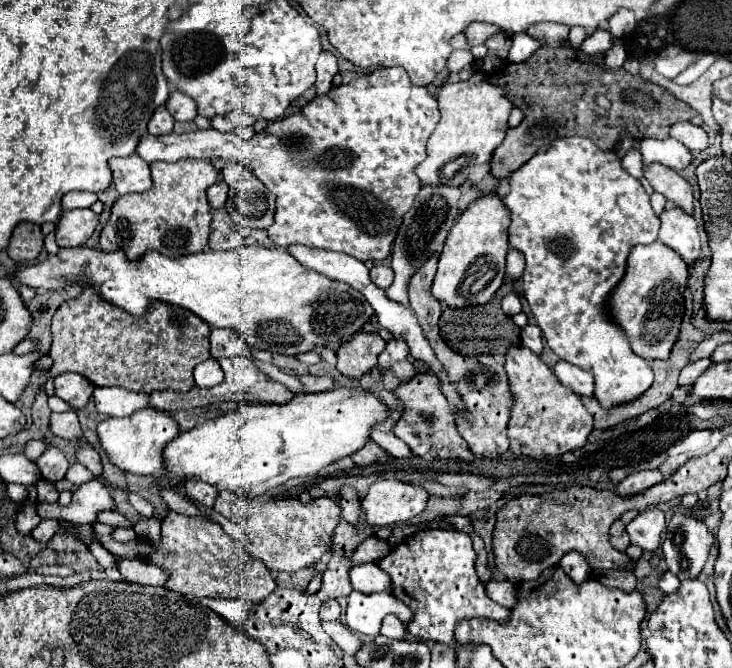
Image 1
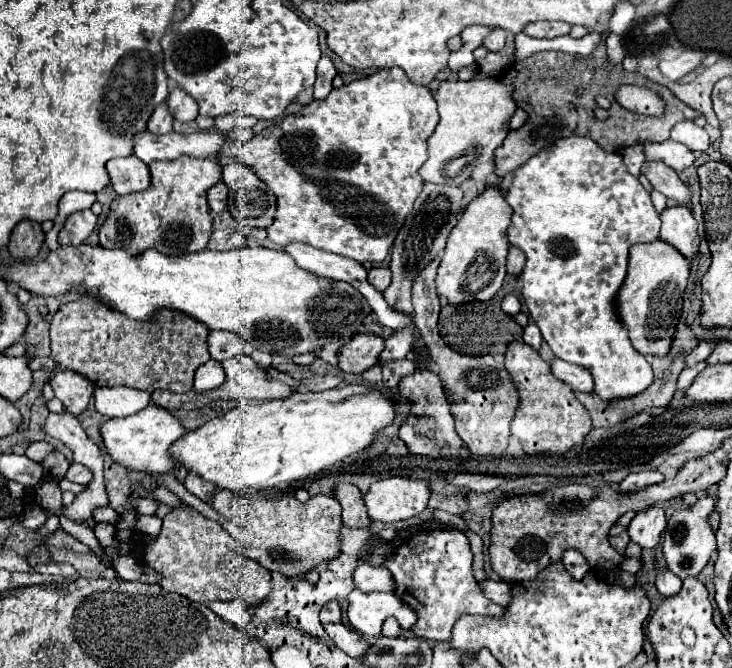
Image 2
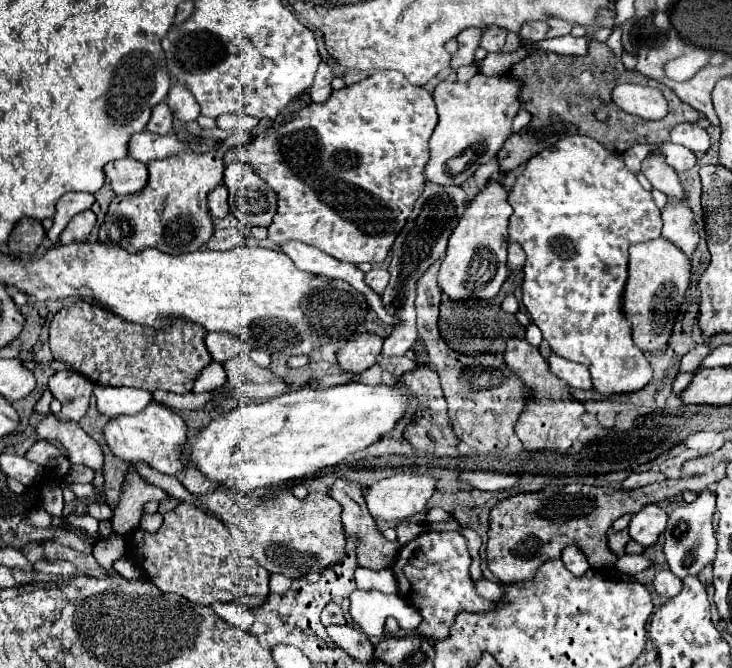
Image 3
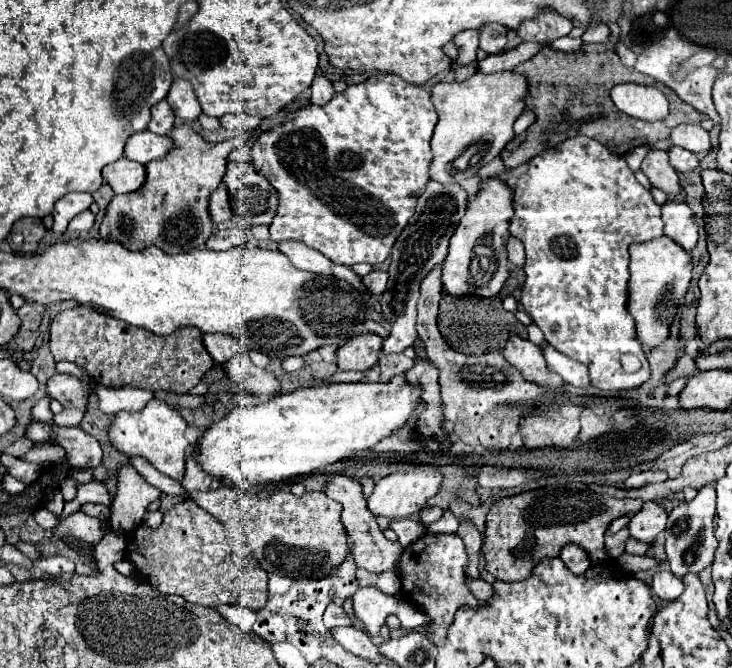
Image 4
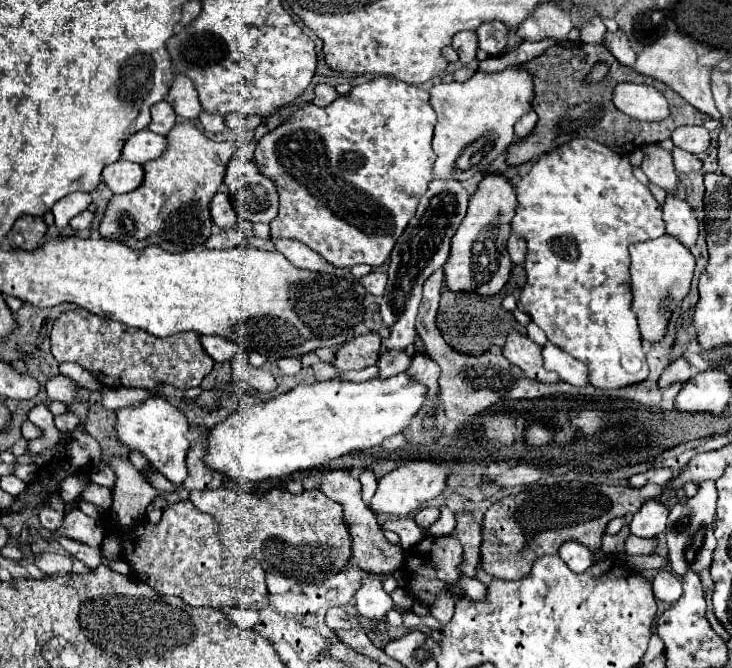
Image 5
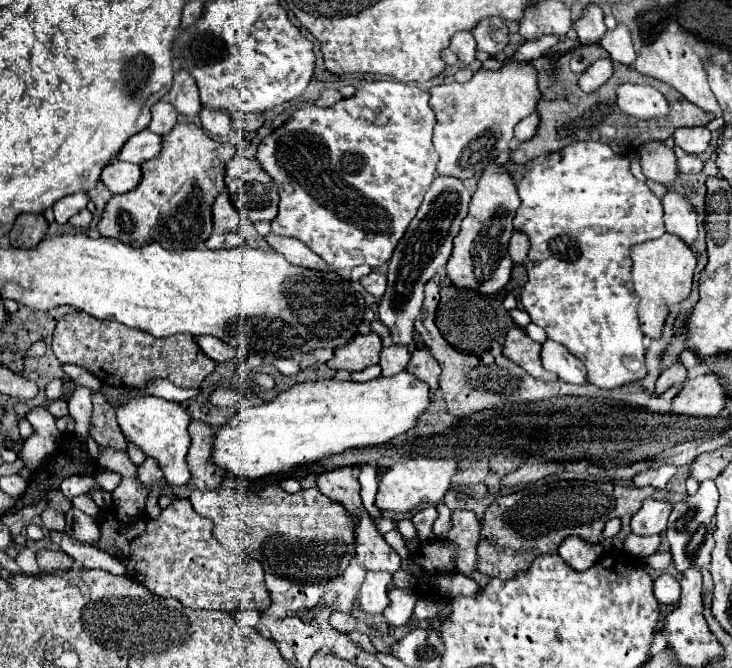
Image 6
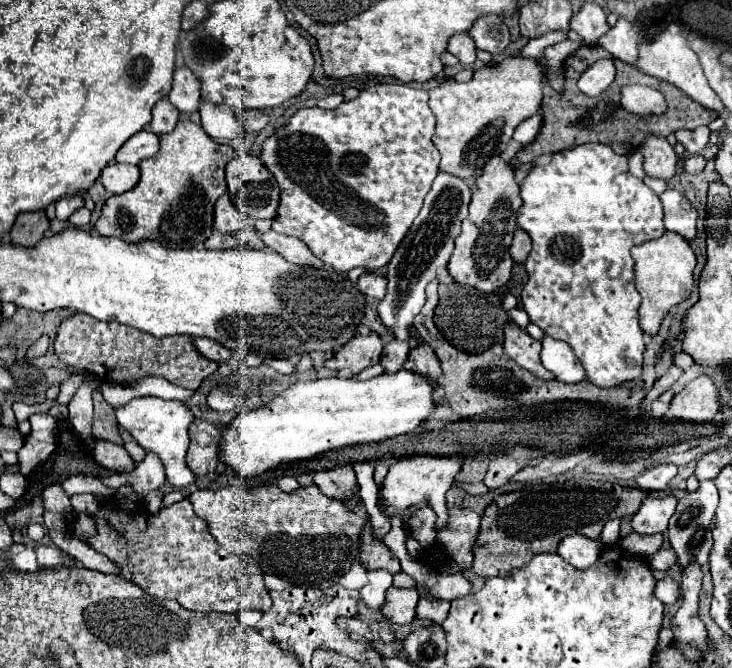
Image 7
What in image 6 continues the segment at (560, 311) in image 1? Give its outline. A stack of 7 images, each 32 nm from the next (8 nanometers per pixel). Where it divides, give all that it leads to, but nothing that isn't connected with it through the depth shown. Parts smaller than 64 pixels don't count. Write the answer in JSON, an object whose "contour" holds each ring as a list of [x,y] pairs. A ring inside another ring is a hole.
{"contour":[[[584,142],[570,144],[550,154],[542,164],[534,164],[518,184],[522,206],[516,210],[516,230],[528,234],[530,252],[526,258],[528,282],[520,300],[532,322],[546,330],[548,338],[568,346],[584,362],[588,382],[598,388],[618,388],[640,380],[644,368],[644,334],[638,324],[638,296],[632,284],[630,246],[660,238],[664,230],[662,204],[654,192],[630,174],[626,156],[612,152],[608,144]]]}

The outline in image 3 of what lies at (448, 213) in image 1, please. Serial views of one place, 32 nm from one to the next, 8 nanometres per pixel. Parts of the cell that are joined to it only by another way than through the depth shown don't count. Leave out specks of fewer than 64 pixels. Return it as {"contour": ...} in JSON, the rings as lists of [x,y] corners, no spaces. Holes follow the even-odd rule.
{"contour":[[[426,182],[426,188],[416,200],[410,220],[406,222],[406,226],[402,228],[400,236],[392,246],[392,262],[388,268],[390,284],[382,294],[382,304],[394,318],[398,318],[398,324],[392,328],[392,334],[384,340],[384,348],[382,348],[384,356],[402,356],[418,340],[416,308],[414,308],[416,284],[436,260],[444,258],[448,238],[456,228],[458,220],[462,218],[464,208],[466,208],[466,194],[460,186],[440,186],[434,182]]]}

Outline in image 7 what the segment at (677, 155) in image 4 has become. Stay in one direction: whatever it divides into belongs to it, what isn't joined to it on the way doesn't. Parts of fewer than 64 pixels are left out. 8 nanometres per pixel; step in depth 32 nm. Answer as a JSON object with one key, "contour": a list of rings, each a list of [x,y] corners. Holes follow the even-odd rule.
{"contour":[[[694,154],[684,160],[684,170],[690,174],[700,174],[704,170],[704,166],[706,166],[706,158],[700,154]]]}

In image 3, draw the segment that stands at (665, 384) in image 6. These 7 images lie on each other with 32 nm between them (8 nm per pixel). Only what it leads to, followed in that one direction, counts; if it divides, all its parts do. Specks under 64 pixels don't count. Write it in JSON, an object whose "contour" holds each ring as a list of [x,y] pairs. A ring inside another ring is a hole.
{"contour":[[[698,346],[696,350],[688,352],[684,358],[682,358],[682,364],[678,368],[678,374],[684,374],[684,372],[694,372],[698,368],[698,362],[710,352],[708,346]]]}

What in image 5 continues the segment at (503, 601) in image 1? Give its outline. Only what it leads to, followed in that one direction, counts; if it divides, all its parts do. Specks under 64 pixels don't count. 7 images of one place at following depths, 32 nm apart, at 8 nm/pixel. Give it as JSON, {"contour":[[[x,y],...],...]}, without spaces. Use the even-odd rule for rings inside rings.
{"contour":[[[460,576],[458,582],[452,584],[452,588],[460,590],[464,596],[470,596],[470,598],[482,598],[486,594],[486,586],[474,578],[466,578],[466,576]]]}

